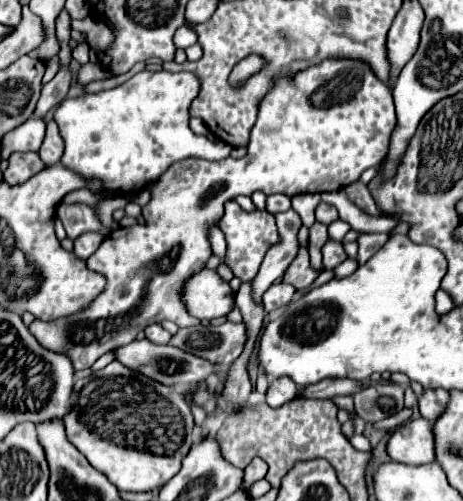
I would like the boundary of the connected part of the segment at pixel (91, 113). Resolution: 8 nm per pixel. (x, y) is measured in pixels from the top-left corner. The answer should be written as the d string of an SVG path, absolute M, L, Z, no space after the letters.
M144 69L110 91L64 99L54 117L64 139L62 165L86 177L86 181L100 181L100 191L132 195L156 181L174 161L186 157L228 157L230 145L196 135L188 125L188 109L198 93L200 81L194 73Z

